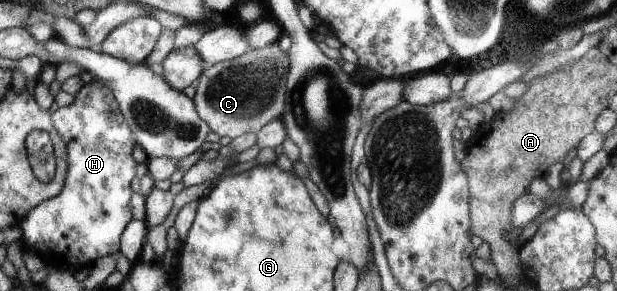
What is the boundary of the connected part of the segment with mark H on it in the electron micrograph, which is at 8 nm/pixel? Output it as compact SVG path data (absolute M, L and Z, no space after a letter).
M92 80L75 100L54 112L54 126L69 150L65 188L50 201L35 206L20 222L21 242L57 271L91 268L97 258L117 254L119 238L131 222L131 180L137 175L133 159L134 130L126 121L114 92Z

